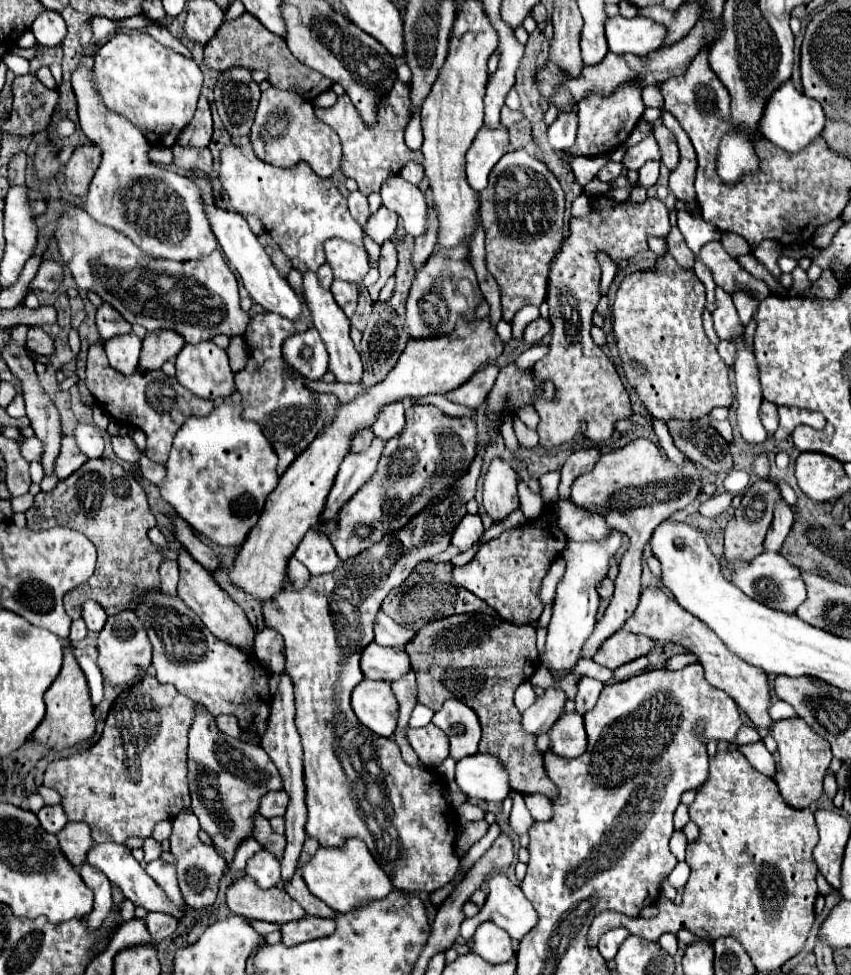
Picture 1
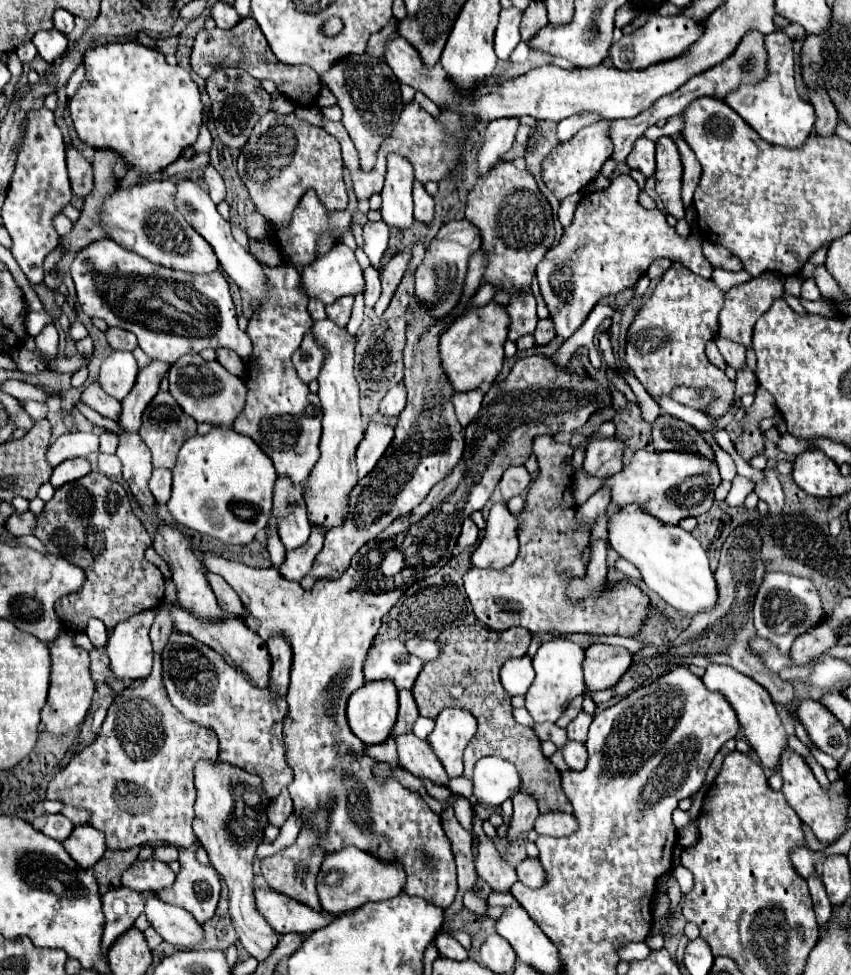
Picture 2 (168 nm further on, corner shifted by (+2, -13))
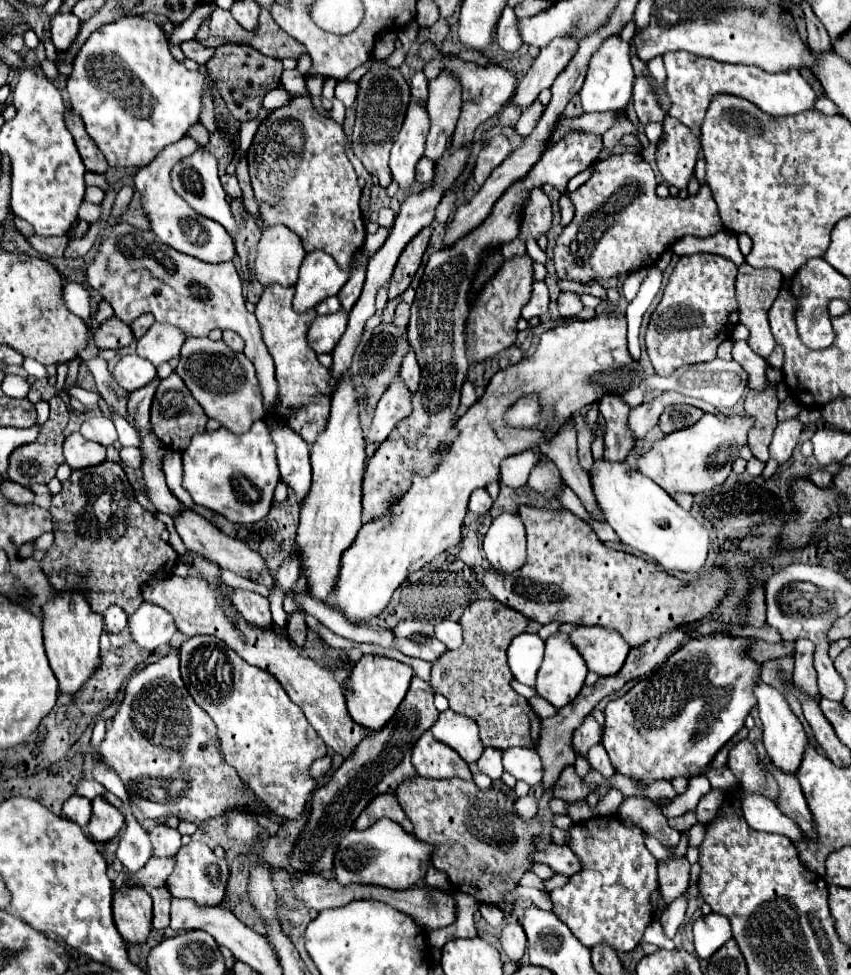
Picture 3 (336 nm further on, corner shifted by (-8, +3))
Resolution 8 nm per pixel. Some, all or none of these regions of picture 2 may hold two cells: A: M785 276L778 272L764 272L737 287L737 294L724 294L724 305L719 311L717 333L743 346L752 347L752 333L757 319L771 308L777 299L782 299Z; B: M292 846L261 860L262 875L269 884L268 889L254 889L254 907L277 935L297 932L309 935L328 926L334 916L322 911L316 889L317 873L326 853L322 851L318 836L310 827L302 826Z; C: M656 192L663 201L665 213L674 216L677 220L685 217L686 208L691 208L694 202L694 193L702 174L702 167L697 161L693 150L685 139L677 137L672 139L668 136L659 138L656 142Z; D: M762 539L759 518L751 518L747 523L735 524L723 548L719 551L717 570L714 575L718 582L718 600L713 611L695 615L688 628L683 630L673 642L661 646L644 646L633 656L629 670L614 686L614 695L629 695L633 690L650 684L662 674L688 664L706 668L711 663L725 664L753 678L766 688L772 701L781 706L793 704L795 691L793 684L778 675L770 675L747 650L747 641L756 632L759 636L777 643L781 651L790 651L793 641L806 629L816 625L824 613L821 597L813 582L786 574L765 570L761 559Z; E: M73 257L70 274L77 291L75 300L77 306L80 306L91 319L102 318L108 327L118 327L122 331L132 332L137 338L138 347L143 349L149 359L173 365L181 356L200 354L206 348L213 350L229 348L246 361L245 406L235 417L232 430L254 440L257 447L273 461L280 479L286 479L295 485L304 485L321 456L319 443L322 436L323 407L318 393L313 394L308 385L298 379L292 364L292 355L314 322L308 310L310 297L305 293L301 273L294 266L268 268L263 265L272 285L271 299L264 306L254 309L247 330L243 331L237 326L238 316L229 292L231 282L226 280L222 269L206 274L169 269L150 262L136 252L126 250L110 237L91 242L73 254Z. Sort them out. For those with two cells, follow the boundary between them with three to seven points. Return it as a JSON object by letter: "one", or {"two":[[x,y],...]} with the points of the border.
{"A":"one","B":{"two":[[269,888],[287,895],[316,911],[321,911]]},"C":{"two":[[674,139],[682,166],[680,199],[685,209]]},"D":{"two":[[765,570],[753,597],[753,626],[755,631]]},"E":{"two":[[246,331],[245,333],[251,343],[251,352],[247,361]]}}

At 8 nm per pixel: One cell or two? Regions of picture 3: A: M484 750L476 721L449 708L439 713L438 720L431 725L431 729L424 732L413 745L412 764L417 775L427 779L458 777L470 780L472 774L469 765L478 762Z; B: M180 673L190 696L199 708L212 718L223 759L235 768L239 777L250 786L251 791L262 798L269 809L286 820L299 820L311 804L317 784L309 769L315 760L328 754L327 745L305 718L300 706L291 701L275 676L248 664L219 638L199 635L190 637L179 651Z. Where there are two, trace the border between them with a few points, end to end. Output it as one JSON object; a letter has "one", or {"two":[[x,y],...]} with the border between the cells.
{"A":{"two":[[430,730],[430,733],[436,739],[449,746],[468,765]]},"B":"one"}

